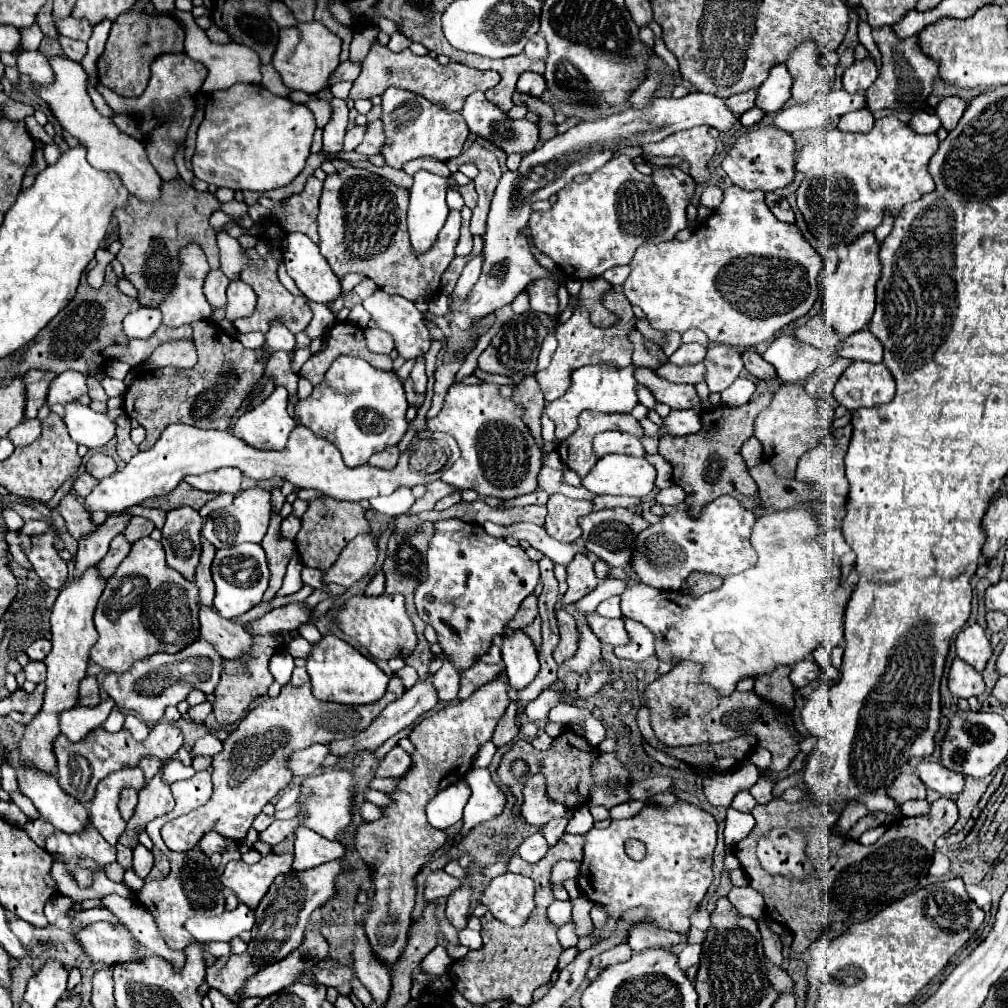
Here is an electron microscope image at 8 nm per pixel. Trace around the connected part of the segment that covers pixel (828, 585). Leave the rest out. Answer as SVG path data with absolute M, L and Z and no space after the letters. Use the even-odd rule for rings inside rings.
M830 462L822 468L822 472L816 474L816 482L802 482L802 504L796 504L786 510L766 508L772 513L760 516L752 530L752 546L758 554L756 566L742 574L724 578L724 584L714 592L708 592L700 598L692 598L692 596L686 596L680 592L660 592L660 590L644 586L640 582L634 582L626 574L626 570L616 570L616 568L608 570L606 578L620 578L626 582L626 590L620 594L622 614L638 620L654 634L656 656L660 660L664 660L672 666L680 664L682 660L700 664L702 666L700 682L710 684L720 694L728 696L736 690L736 684L740 680L756 678L756 674L768 674L776 666L784 666L784 664L792 666L798 660L810 658L812 652L820 646L830 650L831 658L833 648L837 647L844 637L843 621L840 638L826 624L828 612L830 612L828 608L833 608L830 606L830 595L835 592L841 582L841 576L834 578L833 573L845 565L853 567L855 555L843 538L840 528L842 518L836 518L836 512L846 505L846 498L840 498L838 494L830 494L827 480L829 473L832 473ZM804 484L806 484L808 494L814 492L814 486L820 486L822 496L816 500L816 498L808 498L808 494L806 494L806 498L804 498ZM806 502L820 502L822 510L816 514L816 512L808 510Z

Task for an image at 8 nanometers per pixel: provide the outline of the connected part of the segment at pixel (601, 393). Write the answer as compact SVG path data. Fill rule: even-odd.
M584 366L584 368L576 370L568 392L564 396L560 396L558 400L550 402L544 410L548 414L548 418L556 424L556 438L558 438L557 443L544 442L546 454L555 451L557 444L576 430L580 412L584 412L584 410L594 410L594 412L602 412L602 414L630 412L638 402L636 384L638 382L634 380L634 366L628 366L624 370L616 370L616 368L608 368L608 366Z

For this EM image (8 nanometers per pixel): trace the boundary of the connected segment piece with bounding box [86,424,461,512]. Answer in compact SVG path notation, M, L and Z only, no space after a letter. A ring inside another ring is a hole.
M170 424L164 430L164 434L160 436L160 440L150 450L138 452L124 466L124 470L100 480L100 484L92 490L92 494L86 496L86 504L88 504L88 512L96 512L96 510L120 512L124 508L144 502L146 498L154 498L154 496L172 492L186 474L204 474L210 470L218 470L222 466L236 466L242 470L242 474L246 478L252 478L252 480L282 478L282 480L292 482L296 488L314 488L336 500L360 502L360 500L368 500L372 496L392 494L394 490L398 490L402 486L414 488L416 484L428 484L428 482L439 480L442 472L451 467L454 460L457 460L461 454L457 443L456 448L448 448L448 450L450 450L450 456L448 456L446 466L434 474L424 474L424 472L412 470L410 464L406 462L406 452L400 454L400 460L392 470L380 470L370 464L360 464L356 468L348 468L342 462L340 452L332 442L314 436L304 426L296 426L292 430L292 434L288 436L288 446L284 450L276 452L276 450L252 448L228 432L200 430L200 428L188 426L188 424Z

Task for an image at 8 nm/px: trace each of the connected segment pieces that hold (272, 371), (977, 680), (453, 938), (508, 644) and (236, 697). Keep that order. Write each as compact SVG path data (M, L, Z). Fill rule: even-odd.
M276 352L268 360L266 374L264 374L264 378L260 382L266 384L270 378L276 380L276 386L284 386L288 390L288 394L296 394L298 376L290 372L290 356L286 352Z
M954 658L948 674L948 688L956 698L972 698L984 692L984 680L980 672L976 672L964 660Z
M440 897L434 901L437 904L436 909L436 919L438 923L440 924L440 932L442 935L446 936L446 939L454 944L459 944L458 940L458 932L457 930L448 922L446 916L445 916L445 908L446 908L446 902L447 897Z
M512 630L502 638L502 660L514 690L526 688L536 678L540 668L536 646L524 630Z
M264 634L264 638L252 638L252 650L248 650L248 658L236 658L236 662L224 660L224 670L220 674L220 682L214 690L214 696L216 696L214 714L222 728L230 728L232 724L236 724L244 716L246 708L256 698L260 698L268 692L268 686L274 682L274 678L268 670L268 662L270 662L272 654L276 654L276 650L280 650L280 644L276 642L276 634Z

